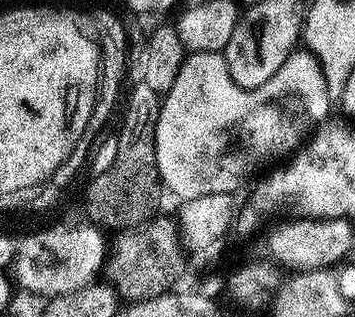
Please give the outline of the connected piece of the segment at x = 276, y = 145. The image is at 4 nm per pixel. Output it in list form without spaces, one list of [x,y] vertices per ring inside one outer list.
[[[309,53],[303,54],[302,59],[302,91],[270,91],[271,89],[247,89],[236,85],[228,73],[226,56],[217,54],[187,54],[179,69],[179,75],[175,79],[170,91],[166,92],[158,108],[158,124],[154,127],[154,144],[158,150],[158,172],[162,178],[163,188],[168,189],[174,195],[179,195],[179,200],[185,201],[192,198],[204,197],[205,194],[230,194],[238,193],[238,190],[251,182],[250,174],[257,169],[261,163],[266,163],[269,159],[282,161],[293,156],[295,150],[303,146],[304,141],[309,140],[312,132],[319,125],[327,122],[326,113],[332,107],[332,101],[328,97],[328,85],[324,85],[324,73],[320,69],[318,59]]]

